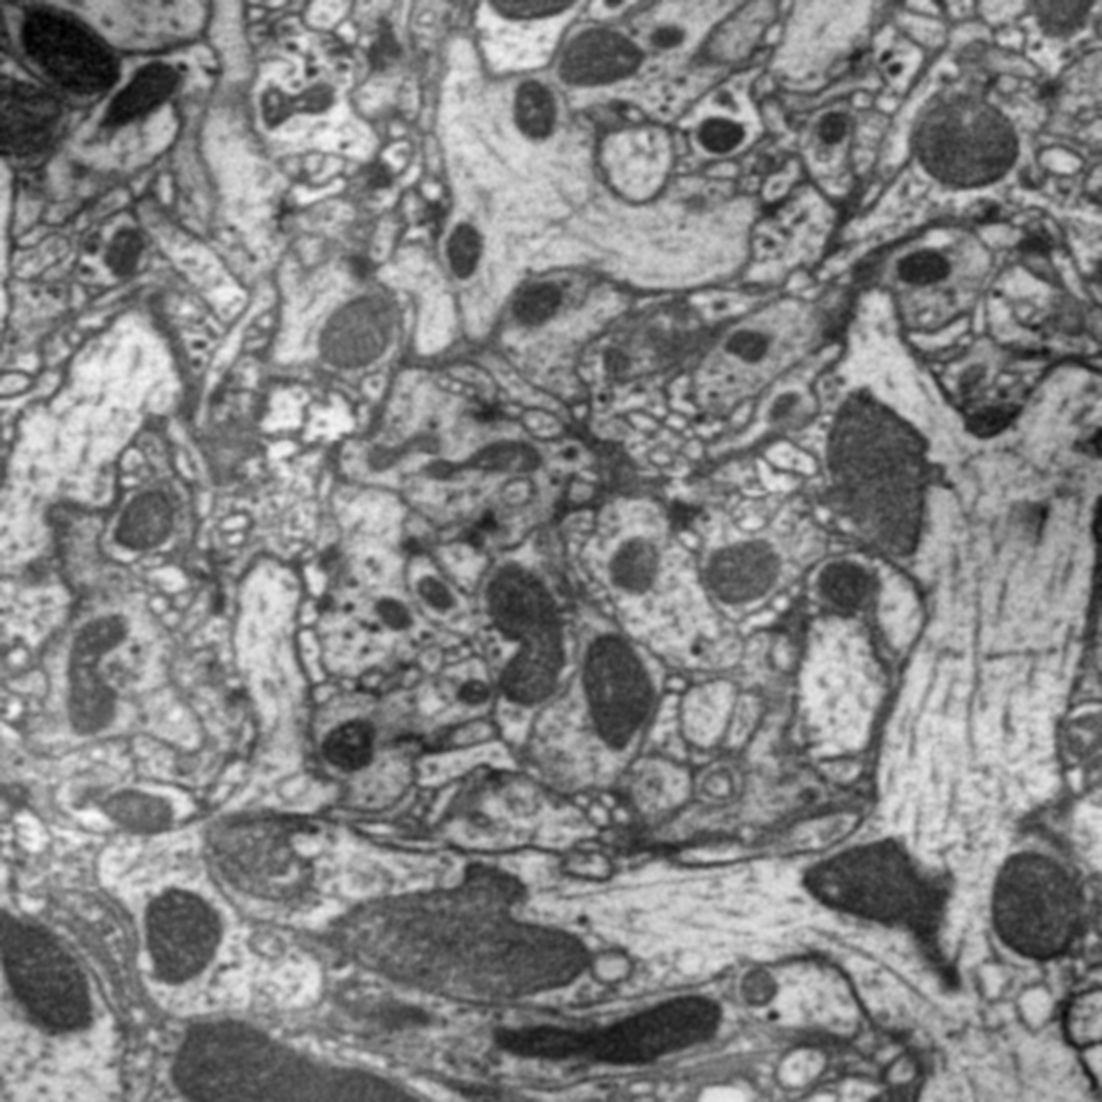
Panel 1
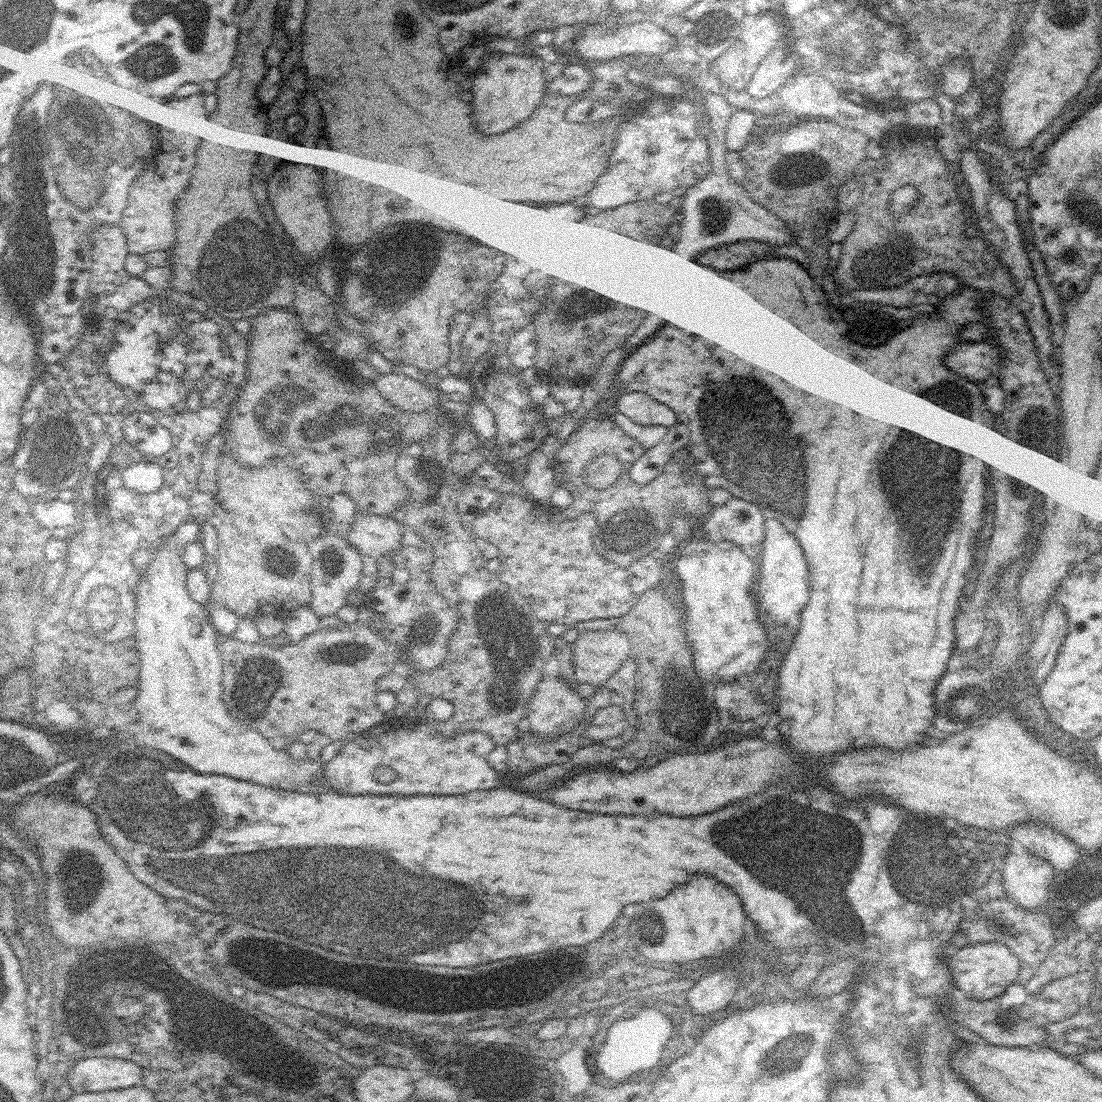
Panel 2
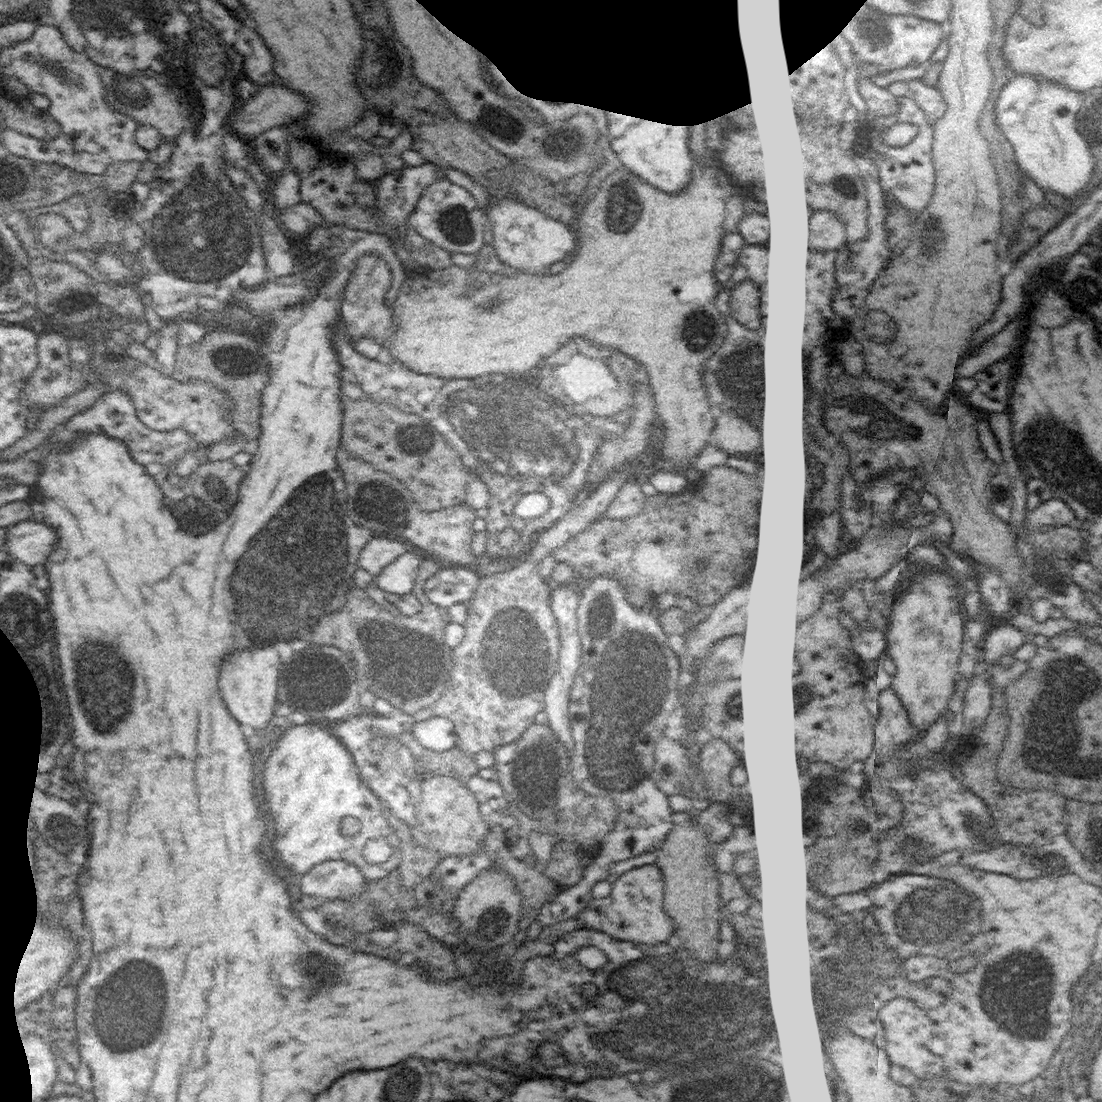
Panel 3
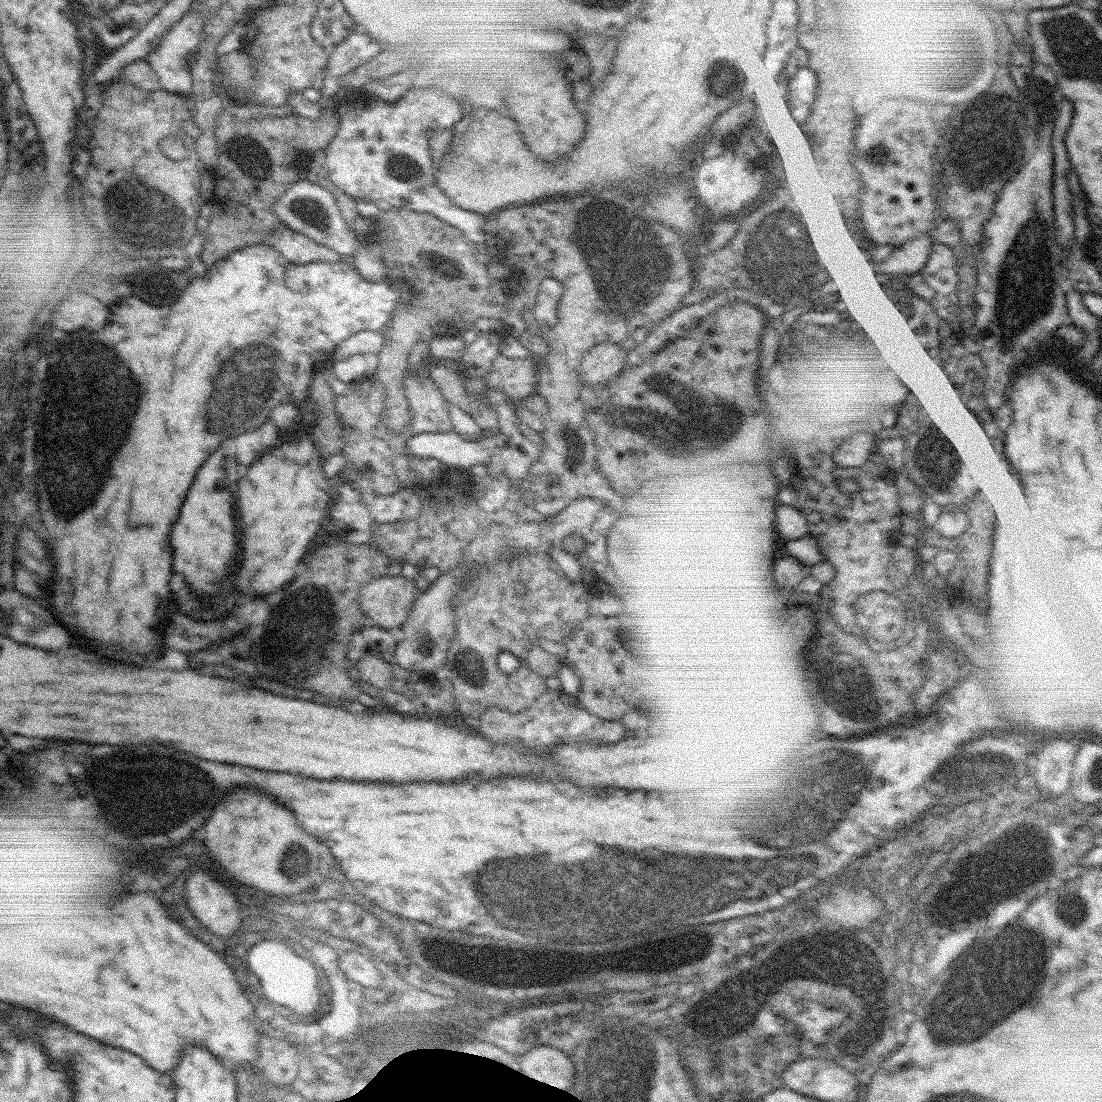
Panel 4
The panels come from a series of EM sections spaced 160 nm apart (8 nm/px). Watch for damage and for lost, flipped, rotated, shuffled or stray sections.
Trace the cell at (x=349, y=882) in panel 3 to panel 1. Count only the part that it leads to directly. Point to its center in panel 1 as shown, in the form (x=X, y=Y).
(x=842, y=773)

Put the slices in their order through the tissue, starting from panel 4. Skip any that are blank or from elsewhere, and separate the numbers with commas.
4, 2, 1, 3

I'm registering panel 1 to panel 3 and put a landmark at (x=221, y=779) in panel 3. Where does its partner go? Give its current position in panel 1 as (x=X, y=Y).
(x=938, y=681)

